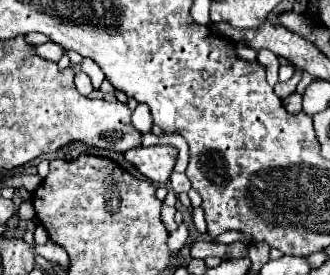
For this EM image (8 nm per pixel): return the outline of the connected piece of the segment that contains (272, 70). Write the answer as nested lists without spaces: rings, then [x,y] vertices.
[[[269,50],[257,51],[257,61],[266,67],[266,80],[273,87],[278,83],[278,70],[280,63],[276,55]]]

